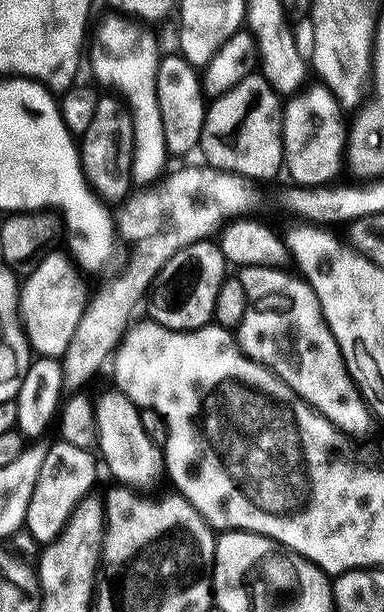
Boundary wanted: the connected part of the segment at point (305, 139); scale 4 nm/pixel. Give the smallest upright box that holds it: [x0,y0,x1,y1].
[282,87,348,186]

